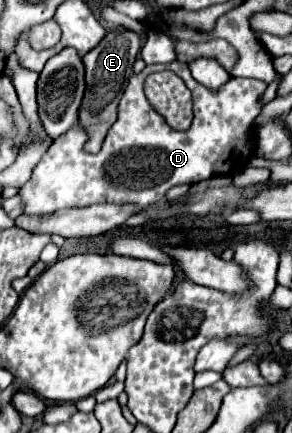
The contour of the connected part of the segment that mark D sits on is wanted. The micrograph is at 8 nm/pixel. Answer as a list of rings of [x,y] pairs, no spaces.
[[[171,62],[165,64],[163,70],[173,70],[191,92],[195,92],[195,124],[185,130],[177,132],[167,126],[163,116],[159,116],[151,104],[147,102],[143,94],[143,80],[149,74],[149,70],[143,70],[141,74],[133,74],[129,80],[129,86],[119,102],[119,120],[111,126],[106,137],[105,144],[99,154],[85,152],[87,132],[77,126],[61,134],[53,140],[47,154],[41,158],[41,162],[35,166],[31,180],[19,190],[19,196],[23,200],[23,214],[27,216],[45,216],[53,214],[61,208],[83,208],[91,204],[135,204],[139,208],[149,208],[157,202],[165,200],[165,194],[169,188],[177,184],[197,184],[201,180],[209,180],[211,176],[233,176],[237,170],[243,170],[243,166],[249,164],[249,158],[253,156],[255,146],[255,120],[263,112],[263,92],[267,88],[265,82],[253,80],[253,78],[229,78],[227,84],[223,84],[217,90],[211,90],[203,84],[199,84],[191,74],[185,62]]]

